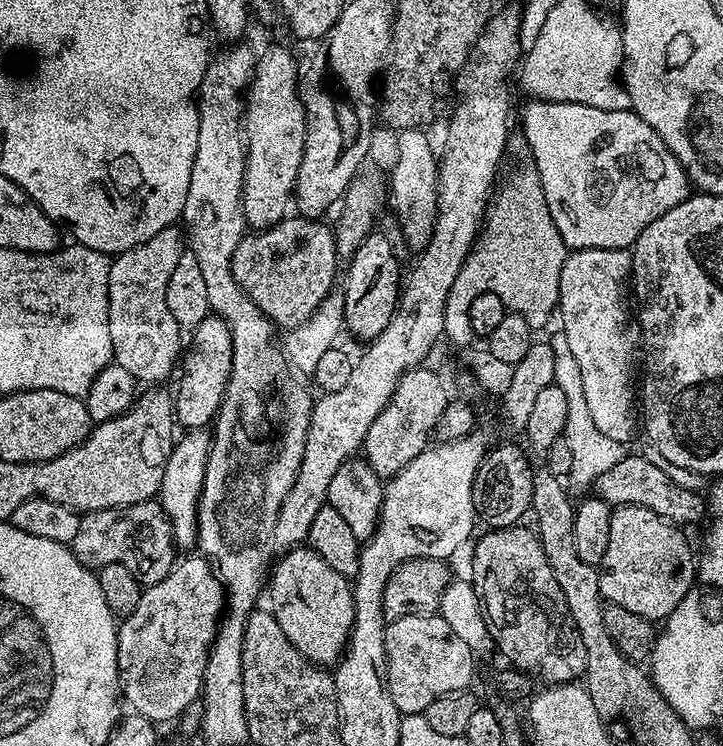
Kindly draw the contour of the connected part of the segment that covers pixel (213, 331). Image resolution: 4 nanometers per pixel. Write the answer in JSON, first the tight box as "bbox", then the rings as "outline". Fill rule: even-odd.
{"bbox":[174,314,232,430],"outline":[[[210,314],[198,322],[196,328],[191,329],[192,345],[187,345],[182,356],[182,368],[184,366],[184,377],[180,380],[180,385],[174,388],[174,420],[177,425],[181,424],[184,430],[204,430],[215,421],[216,411],[220,409],[220,403],[224,397],[224,391],[230,378],[232,369],[232,331],[230,326],[222,317]]]}

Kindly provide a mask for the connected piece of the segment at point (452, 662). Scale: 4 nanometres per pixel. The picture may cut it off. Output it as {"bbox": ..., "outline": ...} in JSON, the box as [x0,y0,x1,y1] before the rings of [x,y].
{"bbox":[386,614,474,716],"outline":[[[438,614],[407,616],[386,624],[387,685],[394,706],[404,716],[422,714],[434,698],[442,694],[463,692],[472,680],[474,653]]]}

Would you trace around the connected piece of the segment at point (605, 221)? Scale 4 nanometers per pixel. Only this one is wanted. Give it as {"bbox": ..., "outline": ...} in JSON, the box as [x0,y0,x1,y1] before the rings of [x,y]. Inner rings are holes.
{"bbox":[524,100,690,250],"outline":[[[553,100],[527,101],[524,108],[524,140],[532,151],[536,177],[540,180],[546,206],[562,242],[569,250],[587,248],[631,249],[636,239],[666,210],[674,210],[690,194],[688,175],[684,167],[670,154],[658,138],[654,126],[646,126],[638,113],[631,110],[598,110],[574,102]]]}

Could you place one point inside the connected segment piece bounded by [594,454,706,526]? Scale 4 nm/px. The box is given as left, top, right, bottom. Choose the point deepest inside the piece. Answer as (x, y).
(636, 480)

